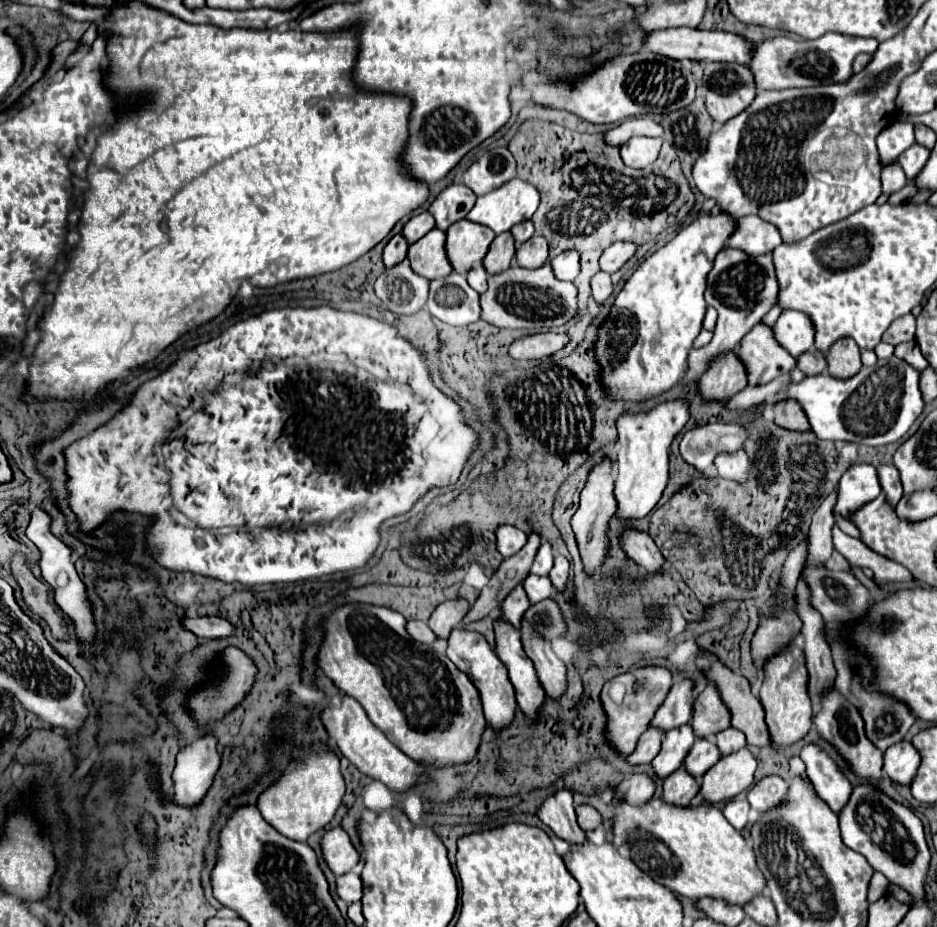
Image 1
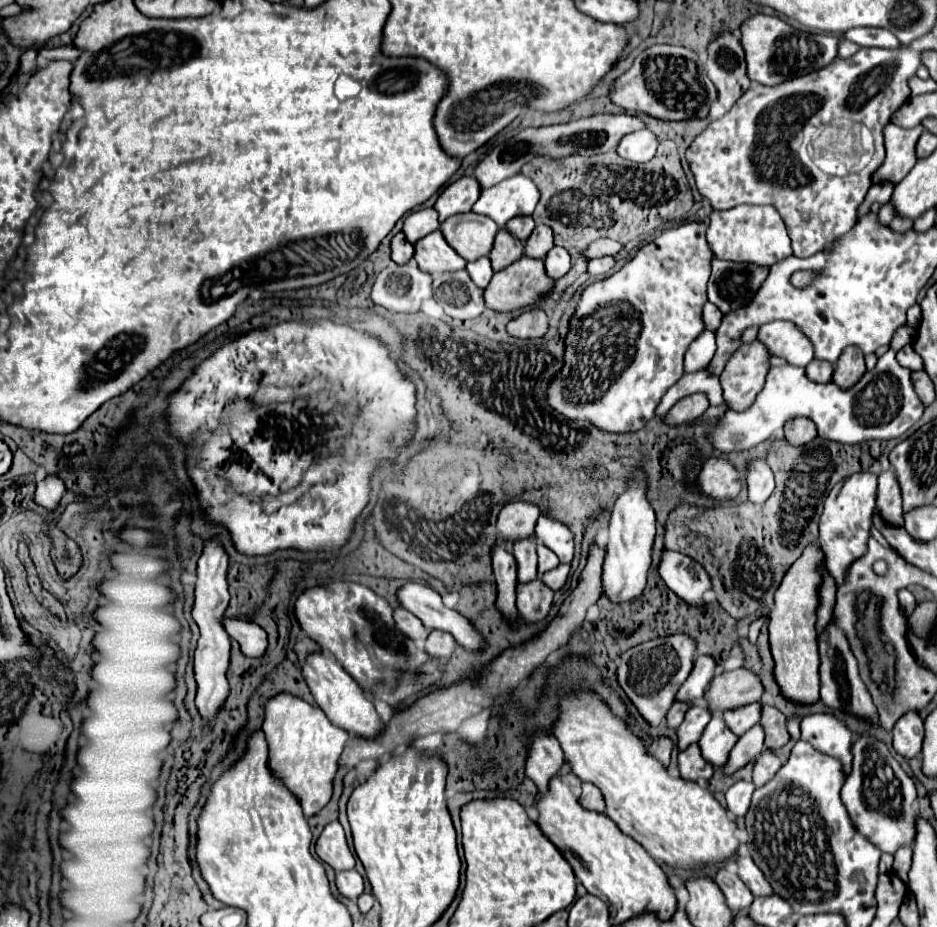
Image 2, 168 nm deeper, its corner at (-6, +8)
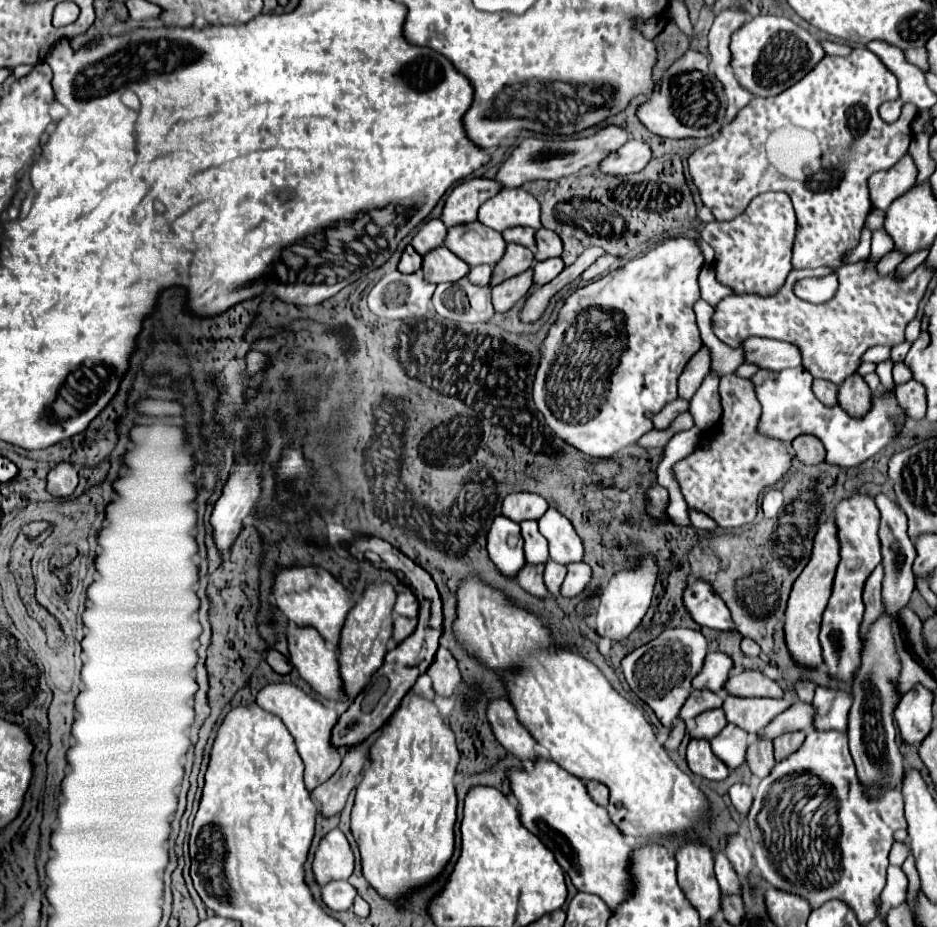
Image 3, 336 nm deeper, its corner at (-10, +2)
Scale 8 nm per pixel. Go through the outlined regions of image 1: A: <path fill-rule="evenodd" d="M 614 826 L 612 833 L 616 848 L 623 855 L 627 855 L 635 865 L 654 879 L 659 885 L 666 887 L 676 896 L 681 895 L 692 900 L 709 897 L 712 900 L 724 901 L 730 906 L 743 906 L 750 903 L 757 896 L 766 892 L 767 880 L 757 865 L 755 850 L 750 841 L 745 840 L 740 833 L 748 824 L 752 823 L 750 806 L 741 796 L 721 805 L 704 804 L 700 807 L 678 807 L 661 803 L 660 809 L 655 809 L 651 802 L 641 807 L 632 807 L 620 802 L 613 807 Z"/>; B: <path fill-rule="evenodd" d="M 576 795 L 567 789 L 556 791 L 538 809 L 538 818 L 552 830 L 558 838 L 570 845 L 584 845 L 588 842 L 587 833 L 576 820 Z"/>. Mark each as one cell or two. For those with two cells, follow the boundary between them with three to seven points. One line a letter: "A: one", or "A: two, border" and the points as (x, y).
A: two, border (721, 807), (722, 815), (739, 832)
B: one

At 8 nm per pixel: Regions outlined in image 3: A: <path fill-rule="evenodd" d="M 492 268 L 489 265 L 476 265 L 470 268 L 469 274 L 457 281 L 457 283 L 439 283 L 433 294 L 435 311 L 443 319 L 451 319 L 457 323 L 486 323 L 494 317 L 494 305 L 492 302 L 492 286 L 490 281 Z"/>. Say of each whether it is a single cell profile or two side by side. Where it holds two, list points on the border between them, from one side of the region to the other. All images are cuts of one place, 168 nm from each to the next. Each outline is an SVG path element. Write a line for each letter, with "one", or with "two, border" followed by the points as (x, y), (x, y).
A: two, border (467, 276), (468, 280), (474, 284), (489, 285)

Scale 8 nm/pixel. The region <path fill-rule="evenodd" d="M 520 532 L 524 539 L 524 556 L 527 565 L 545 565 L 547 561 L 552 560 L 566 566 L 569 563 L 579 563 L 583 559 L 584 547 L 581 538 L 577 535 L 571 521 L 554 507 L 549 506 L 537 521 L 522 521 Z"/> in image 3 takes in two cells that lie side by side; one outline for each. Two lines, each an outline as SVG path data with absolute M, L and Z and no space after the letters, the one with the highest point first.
M549 506L537 523L538 531L548 542L550 560L565 566L582 561L583 543L565 515Z
M527 520L520 523L521 536L524 539L524 556L527 565L545 565L550 560L548 542L538 531L537 521Z

